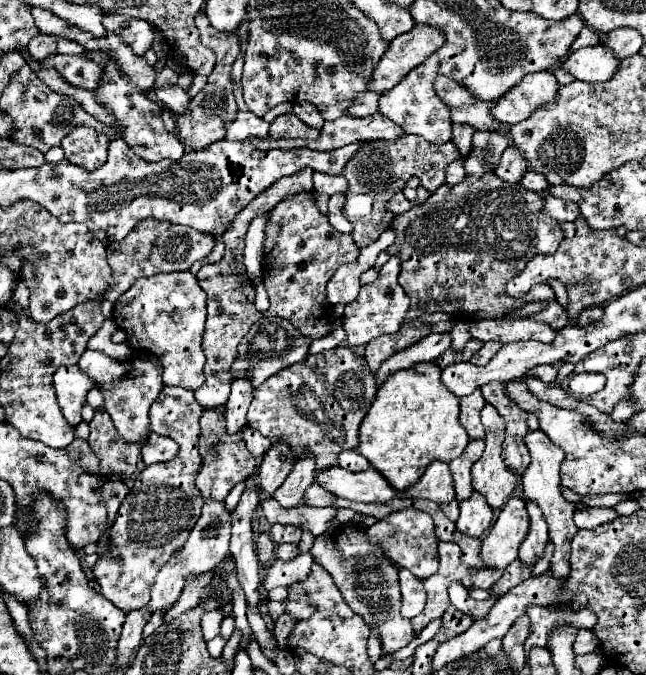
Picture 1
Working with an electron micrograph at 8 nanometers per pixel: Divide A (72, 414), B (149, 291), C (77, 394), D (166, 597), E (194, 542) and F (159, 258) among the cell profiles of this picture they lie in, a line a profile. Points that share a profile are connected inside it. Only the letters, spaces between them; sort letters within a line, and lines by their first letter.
A C
B
D E
F

